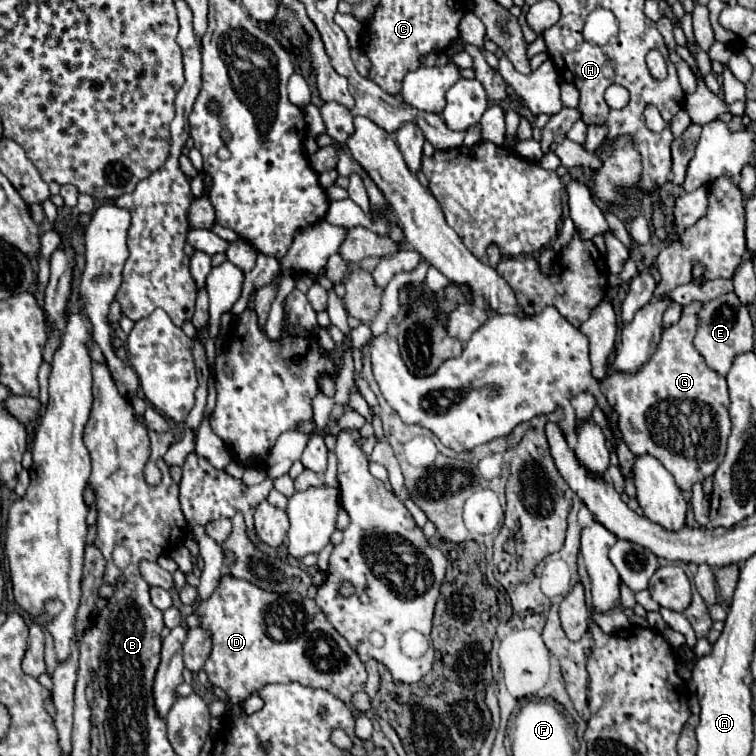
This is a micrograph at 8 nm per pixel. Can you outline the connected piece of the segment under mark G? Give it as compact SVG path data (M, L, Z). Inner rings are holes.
M692 302L690 306L684 306L682 308L682 318L678 324L670 326L668 330L662 332L662 340L654 352L654 356L650 356L650 360L646 364L642 364L642 368L638 368L638 372L612 372L610 376L606 376L602 382L600 382L600 388L602 388L602 394L606 396L610 408L616 412L618 416L618 428L622 432L622 438L624 442L628 444L628 448L632 450L632 454L652 454L654 458L658 458L662 462L662 466L676 478L676 484L680 490L690 490L694 482L702 482L706 476L714 474L716 468L720 466L720 462L724 460L724 454L726 454L726 440L730 436L730 418L728 418L728 404L730 404L730 398L728 398L728 388L726 388L726 380L722 376L718 376L716 372L712 372L706 364L704 364L704 358L696 352L696 348L692 346L692 340L694 340L694 334L696 334L696 312L700 310L700 302Z

